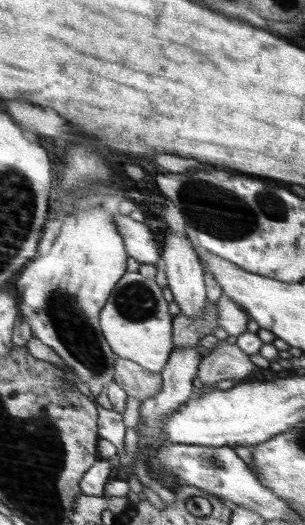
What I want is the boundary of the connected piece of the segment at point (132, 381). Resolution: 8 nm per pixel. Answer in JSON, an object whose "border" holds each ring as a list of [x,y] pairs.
{"border":[[[119,357],[116,362],[116,382],[120,383],[129,395],[146,401],[156,397],[164,389],[163,375],[146,369],[137,361]]]}

